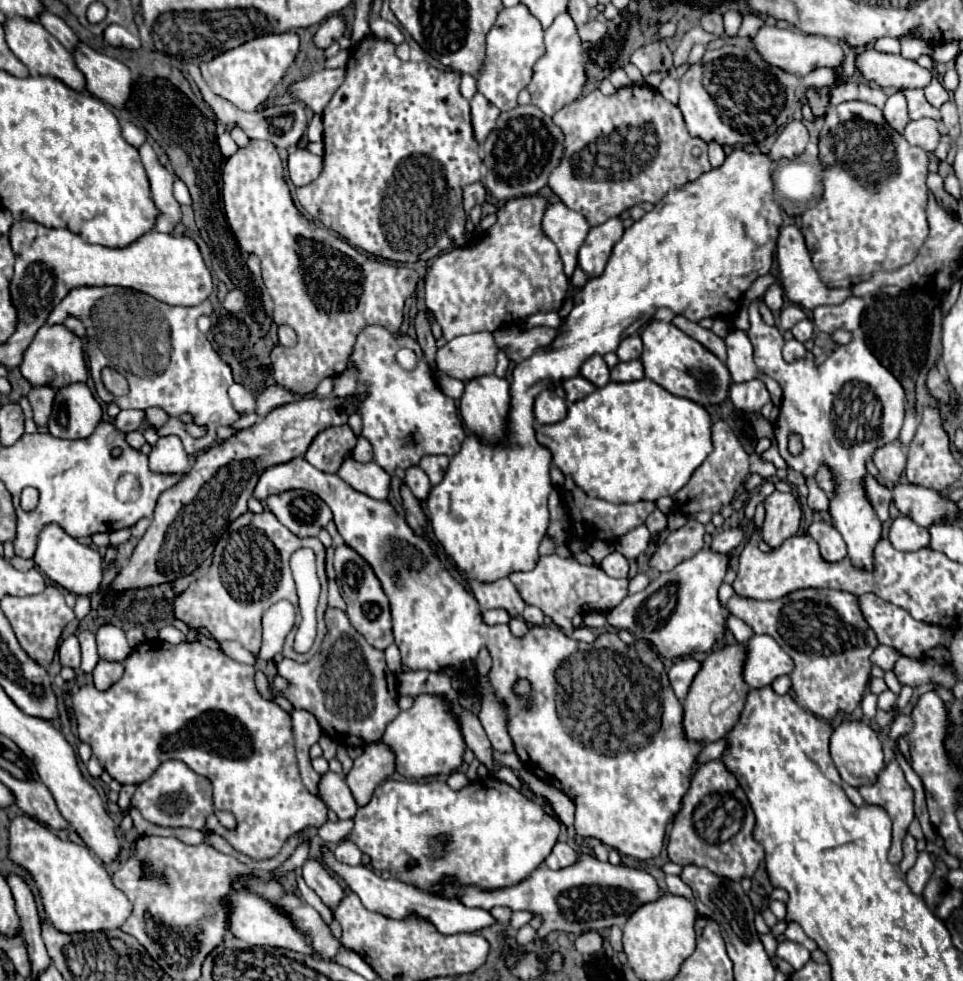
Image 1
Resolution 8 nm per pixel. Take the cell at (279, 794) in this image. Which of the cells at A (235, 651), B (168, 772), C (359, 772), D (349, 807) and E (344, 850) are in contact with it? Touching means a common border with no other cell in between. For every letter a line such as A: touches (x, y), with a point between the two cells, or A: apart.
A: touches (233, 658)
B: touches (193, 772)
C: apart
D: touches (323, 801)
E: apart

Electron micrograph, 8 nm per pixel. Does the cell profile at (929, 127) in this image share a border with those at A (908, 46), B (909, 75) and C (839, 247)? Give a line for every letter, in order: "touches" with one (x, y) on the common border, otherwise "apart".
A: apart
B: apart
C: touches (914, 144)

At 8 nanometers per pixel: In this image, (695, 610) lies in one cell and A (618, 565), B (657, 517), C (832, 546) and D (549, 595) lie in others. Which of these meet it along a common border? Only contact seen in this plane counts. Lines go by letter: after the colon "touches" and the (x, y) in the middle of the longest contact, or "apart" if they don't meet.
A: apart
B: apart
C: apart
D: touches (616, 606)

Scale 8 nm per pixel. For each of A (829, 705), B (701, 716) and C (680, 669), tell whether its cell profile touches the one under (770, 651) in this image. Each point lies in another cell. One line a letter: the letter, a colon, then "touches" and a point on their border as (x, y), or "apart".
A: touches (781, 648)
B: touches (742, 666)
C: apart

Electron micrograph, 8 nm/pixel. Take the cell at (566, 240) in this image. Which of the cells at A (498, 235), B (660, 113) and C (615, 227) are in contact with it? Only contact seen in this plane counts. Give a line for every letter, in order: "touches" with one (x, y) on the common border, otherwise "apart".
A: touches (553, 242)
B: touches (574, 210)
C: touches (581, 245)

